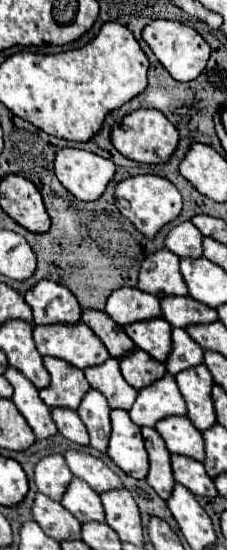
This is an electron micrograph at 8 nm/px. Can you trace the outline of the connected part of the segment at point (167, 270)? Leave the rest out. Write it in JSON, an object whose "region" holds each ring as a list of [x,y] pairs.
{"region":[[[168,249],[150,253],[142,261],[142,267],[138,273],[138,289],[160,297],[188,295],[186,283],[178,269],[178,257]]]}

